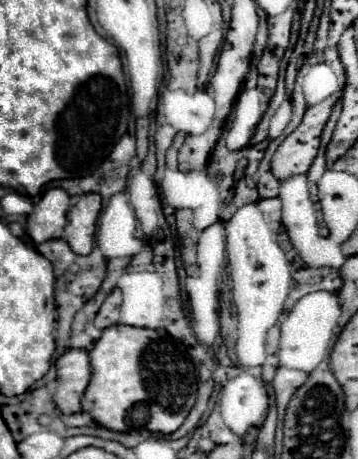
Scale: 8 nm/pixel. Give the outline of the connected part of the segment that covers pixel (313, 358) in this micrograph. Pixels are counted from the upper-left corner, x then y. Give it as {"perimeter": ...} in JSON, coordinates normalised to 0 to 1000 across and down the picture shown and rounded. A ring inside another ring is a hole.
{"perimeter":[[[863,638],[846,651],[835,651],[818,678],[785,704],[779,791],[807,804],[869,813],[902,782],[919,778],[919,765],[936,747],[936,712],[947,686],[953,686],[947,656],[925,638]]]}

